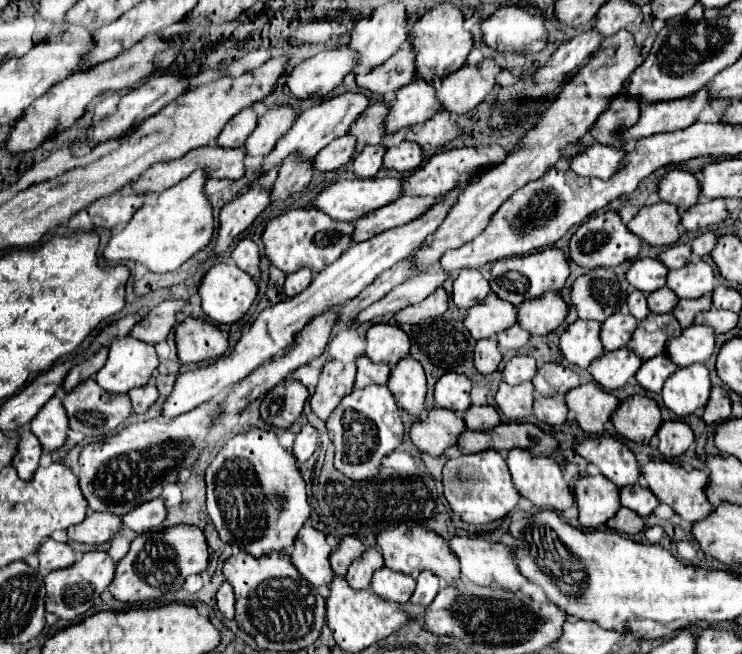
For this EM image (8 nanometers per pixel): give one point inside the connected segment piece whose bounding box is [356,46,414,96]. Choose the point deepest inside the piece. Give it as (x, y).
(398, 71)

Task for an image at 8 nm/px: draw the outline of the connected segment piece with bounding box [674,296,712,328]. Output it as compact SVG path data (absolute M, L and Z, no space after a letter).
M702 296L698 300L680 300L678 308L674 308L674 316L682 324L682 328L688 328L694 324L694 316L698 312L704 312L710 308L712 308L712 298L708 296Z

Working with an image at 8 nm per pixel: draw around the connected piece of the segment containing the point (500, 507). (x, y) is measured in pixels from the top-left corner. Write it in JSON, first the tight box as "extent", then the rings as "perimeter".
{"extent":[442,450,520,526],"perimeter":[[[486,450],[480,454],[470,454],[470,456],[448,460],[444,464],[442,484],[444,484],[444,496],[452,512],[458,514],[460,520],[468,524],[482,526],[494,520],[502,520],[514,510],[514,506],[520,500],[520,494],[512,484],[506,460],[496,450]]]}

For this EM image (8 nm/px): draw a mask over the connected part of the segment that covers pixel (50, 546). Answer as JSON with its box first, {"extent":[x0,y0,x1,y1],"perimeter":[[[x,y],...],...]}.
{"extent":[38,538,76,570],"perimeter":[[[52,538],[44,540],[38,548],[38,558],[40,558],[40,566],[46,570],[60,570],[60,568],[68,568],[76,562],[76,554],[74,550],[64,544],[64,542],[56,542]]]}

